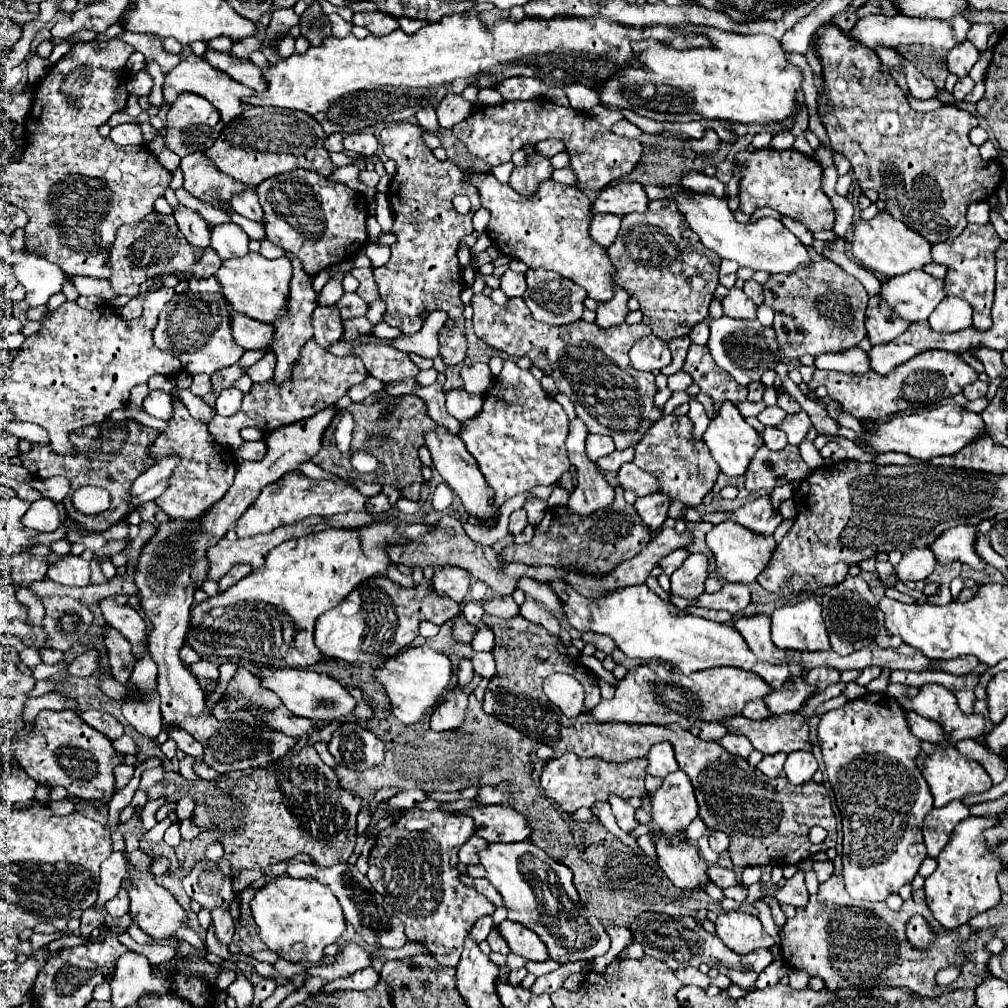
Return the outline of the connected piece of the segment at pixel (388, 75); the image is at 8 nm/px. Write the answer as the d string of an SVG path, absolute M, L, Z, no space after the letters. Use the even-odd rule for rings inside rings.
M446 16L436 24L426 24L416 34L404 34L402 30L394 30L388 36L372 36L368 34L364 40L354 38L352 34L338 40L324 40L320 46L310 46L304 54L294 52L290 58L280 58L278 62L264 68L262 74L268 82L266 92L254 92L244 104L252 106L280 106L290 110L300 110L314 120L318 120L326 134L354 134L356 130L374 126L374 124L390 124L412 118L424 106L438 106L440 100L448 94L462 94L462 90L470 84L478 88L492 88L494 82L510 76L536 76L548 84L548 100L554 104L566 106L564 86L572 82L580 82L586 86L594 86L598 80L606 80L616 66L622 66L632 60L630 42L654 38L678 50L690 50L694 46L708 46L708 38L690 34L680 34L668 26L646 26L646 28L628 28L600 16L596 18L552 18L552 20L536 20L524 18L522 22L512 22L510 18L498 18L494 24L484 26L478 16Z

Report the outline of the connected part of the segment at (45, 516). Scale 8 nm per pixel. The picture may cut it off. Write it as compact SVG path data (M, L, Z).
M40 498L32 502L28 512L22 516L22 524L36 532L54 532L60 526L56 504L48 498Z

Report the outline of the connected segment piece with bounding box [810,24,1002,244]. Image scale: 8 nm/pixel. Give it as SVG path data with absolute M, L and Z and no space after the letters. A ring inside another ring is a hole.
M834 24L818 28L814 40L810 40L810 48L816 50L824 76L824 90L818 94L818 116L830 136L832 150L850 160L860 188L876 190L886 210L930 244L946 242L962 234L968 224L968 204L984 200L986 194L994 194L994 188L1002 182L1002 164L996 160L984 162L978 154L978 146L968 140L968 132L978 126L978 118L956 106L942 106L924 114L912 110L896 80L882 68L878 56L870 48L862 48L844 36Z

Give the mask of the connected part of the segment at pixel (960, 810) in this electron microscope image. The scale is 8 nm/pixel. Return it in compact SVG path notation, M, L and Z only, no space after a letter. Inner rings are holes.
M952 800L950 804L942 808L934 808L926 818L924 818L924 844L928 848L928 856L936 858L938 852L946 846L952 830L956 824L966 820L970 816L968 808L960 800Z

